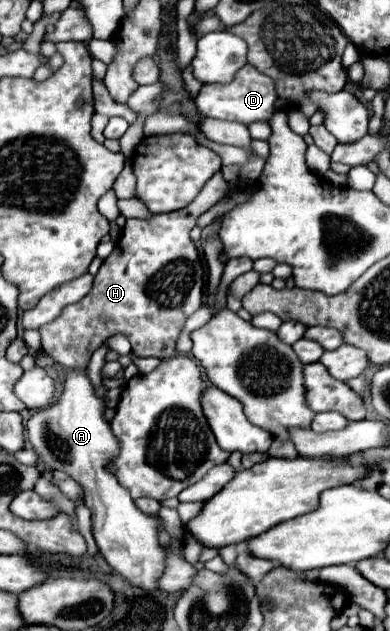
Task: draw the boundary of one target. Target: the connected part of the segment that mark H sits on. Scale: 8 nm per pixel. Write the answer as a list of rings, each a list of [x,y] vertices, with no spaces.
[[[217,171],[203,191],[183,209],[171,211],[171,213],[159,213],[151,215],[149,219],[127,219],[121,239],[119,239],[119,249],[115,247],[113,253],[103,261],[99,273],[95,275],[95,283],[91,291],[73,305],[67,305],[61,315],[43,325],[39,329],[43,337],[43,351],[57,361],[63,367],[83,367],[89,363],[89,357],[93,353],[93,341],[103,343],[109,337],[123,333],[133,347],[133,353],[137,357],[159,357],[159,359],[169,359],[175,355],[175,341],[187,321],[189,315],[193,315],[201,307],[201,291],[203,291],[203,263],[199,257],[199,251],[195,243],[189,237],[189,231],[197,225],[197,217],[211,209],[217,201],[221,201],[227,195],[229,187],[223,175]]]

